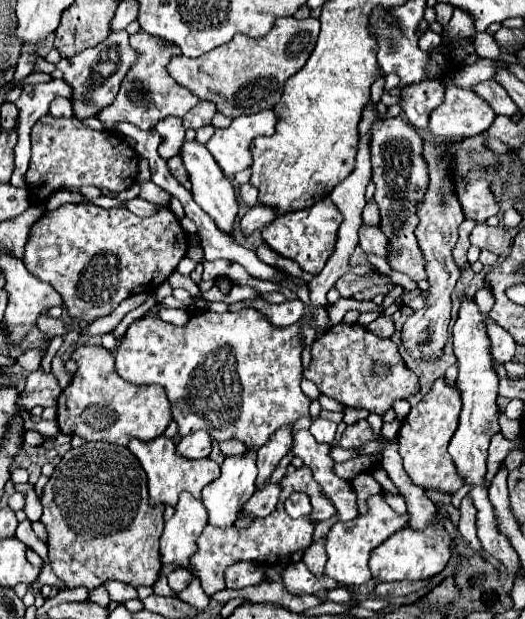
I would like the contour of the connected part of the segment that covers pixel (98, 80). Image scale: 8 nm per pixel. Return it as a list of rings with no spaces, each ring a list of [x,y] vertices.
[[[112,32],[104,42],[100,42],[94,48],[88,48],[72,58],[62,58],[60,62],[56,62],[56,68],[62,70],[64,74],[64,82],[68,82],[70,90],[72,90],[72,108],[74,108],[74,116],[78,120],[86,120],[86,118],[96,118],[104,108],[108,108],[120,88],[122,78],[126,76],[126,72],[130,70],[130,66],[136,62],[136,52],[130,48],[128,44],[128,32]]]

